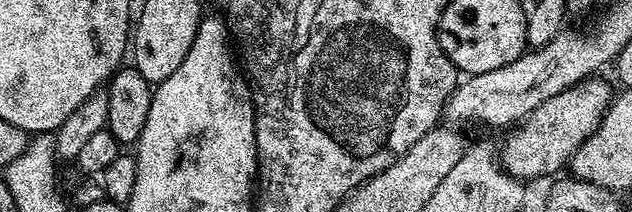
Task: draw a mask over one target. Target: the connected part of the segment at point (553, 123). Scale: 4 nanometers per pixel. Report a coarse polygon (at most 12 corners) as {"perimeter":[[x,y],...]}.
{"perimeter":[[601,78],[547,98],[499,148],[510,176],[528,182],[566,167],[567,136],[614,89]]}

